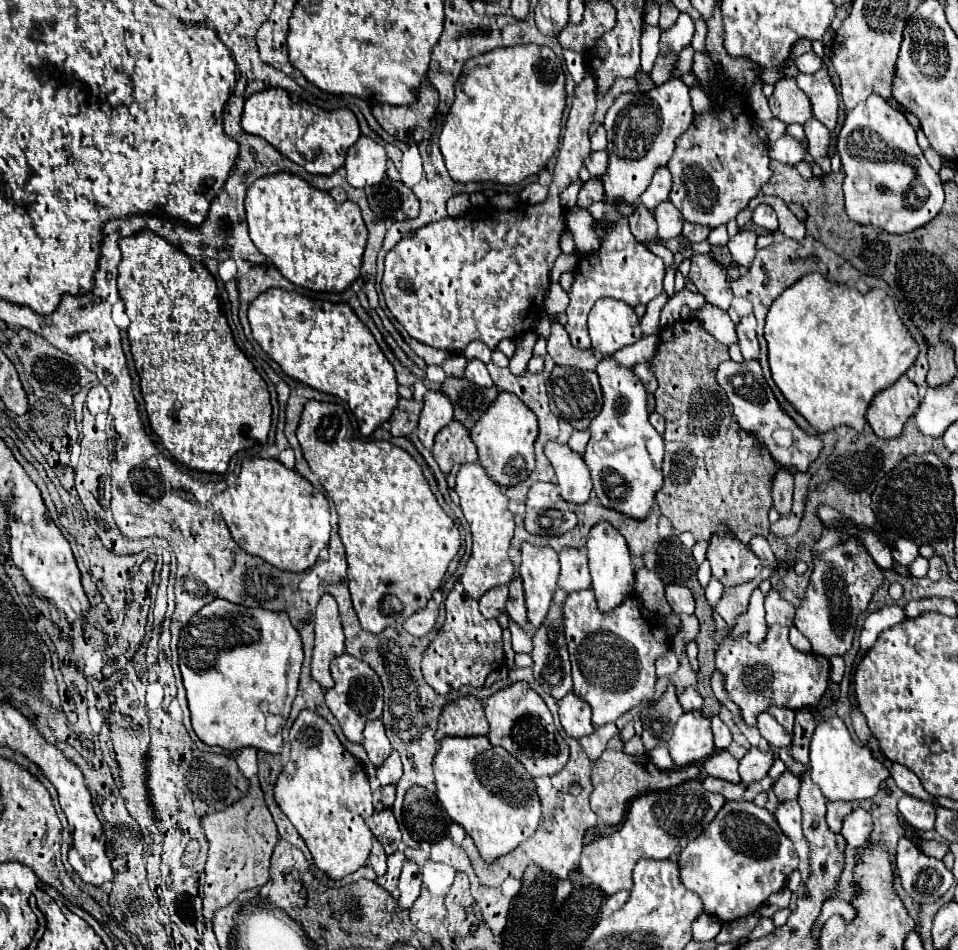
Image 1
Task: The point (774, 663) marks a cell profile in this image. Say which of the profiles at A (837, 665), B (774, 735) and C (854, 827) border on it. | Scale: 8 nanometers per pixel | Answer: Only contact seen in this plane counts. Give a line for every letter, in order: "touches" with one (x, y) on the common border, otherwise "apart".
A: touches (830, 669)
B: touches (757, 716)
C: apart

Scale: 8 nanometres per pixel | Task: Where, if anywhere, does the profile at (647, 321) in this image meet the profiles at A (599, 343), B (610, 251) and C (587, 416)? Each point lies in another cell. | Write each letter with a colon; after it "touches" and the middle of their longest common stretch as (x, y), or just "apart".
A: touches (640, 328)
B: touches (654, 297)
C: apart

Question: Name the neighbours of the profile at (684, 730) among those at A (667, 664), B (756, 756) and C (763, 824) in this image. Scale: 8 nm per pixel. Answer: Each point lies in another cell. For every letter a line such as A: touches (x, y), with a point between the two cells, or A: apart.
A: apart
B: apart
C: apart

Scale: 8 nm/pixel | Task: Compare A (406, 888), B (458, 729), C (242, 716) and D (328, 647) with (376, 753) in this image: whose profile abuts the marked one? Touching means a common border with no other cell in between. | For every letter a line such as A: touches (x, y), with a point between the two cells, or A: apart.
A: apart
B: apart
C: apart
D: apart

